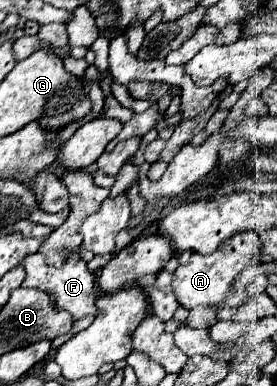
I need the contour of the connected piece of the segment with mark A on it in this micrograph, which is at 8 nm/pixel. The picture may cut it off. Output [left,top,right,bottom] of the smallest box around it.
[173,232,261,310]

